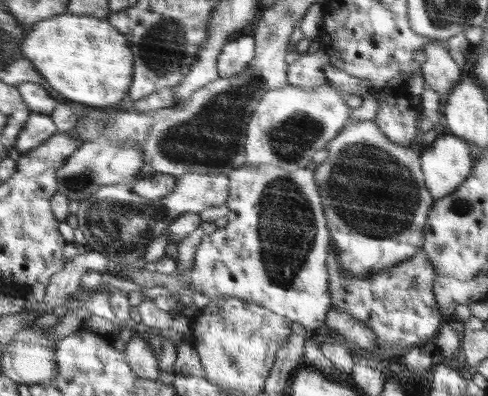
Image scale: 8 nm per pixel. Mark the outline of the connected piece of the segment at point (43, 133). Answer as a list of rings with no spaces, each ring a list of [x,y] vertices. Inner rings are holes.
[[[33,113],[22,128],[17,138],[17,150],[26,154],[29,150],[36,148],[41,142],[48,141],[48,138],[56,133],[54,121],[46,114]]]

